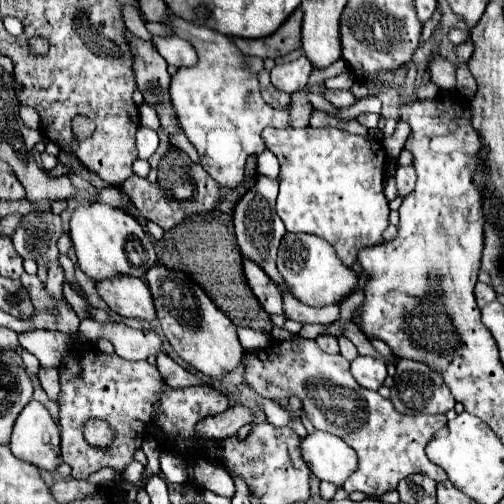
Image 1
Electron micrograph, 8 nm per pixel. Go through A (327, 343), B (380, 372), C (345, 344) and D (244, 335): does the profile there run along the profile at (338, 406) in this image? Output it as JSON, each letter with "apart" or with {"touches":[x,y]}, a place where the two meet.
{"A":{"touches":[323,349]},"B":{"touches":[358,382]},"C":{"touches":[345,357]},"D":{"touches":[263,349]}}

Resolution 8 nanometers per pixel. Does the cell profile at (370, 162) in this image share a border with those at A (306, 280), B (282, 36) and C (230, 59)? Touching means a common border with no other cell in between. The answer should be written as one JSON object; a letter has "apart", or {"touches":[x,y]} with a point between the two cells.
{"A":{"touches":[326,241]},"B":"apart","C":{"touches":[272,127]}}

